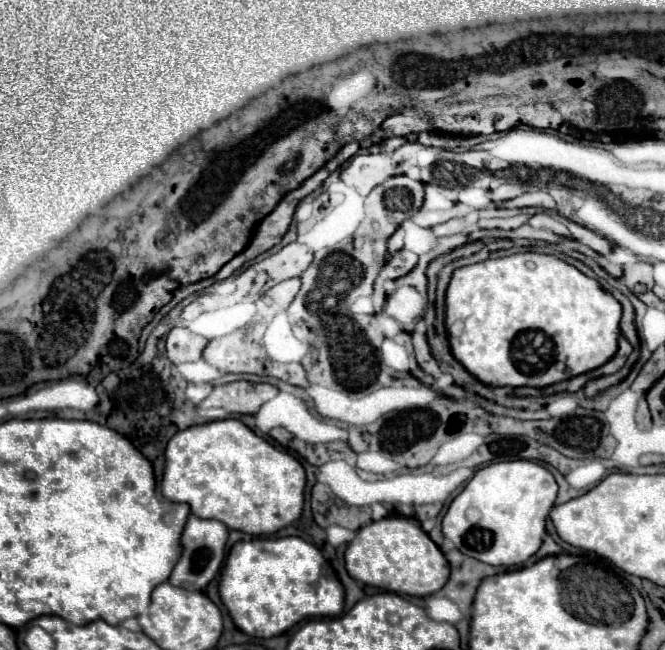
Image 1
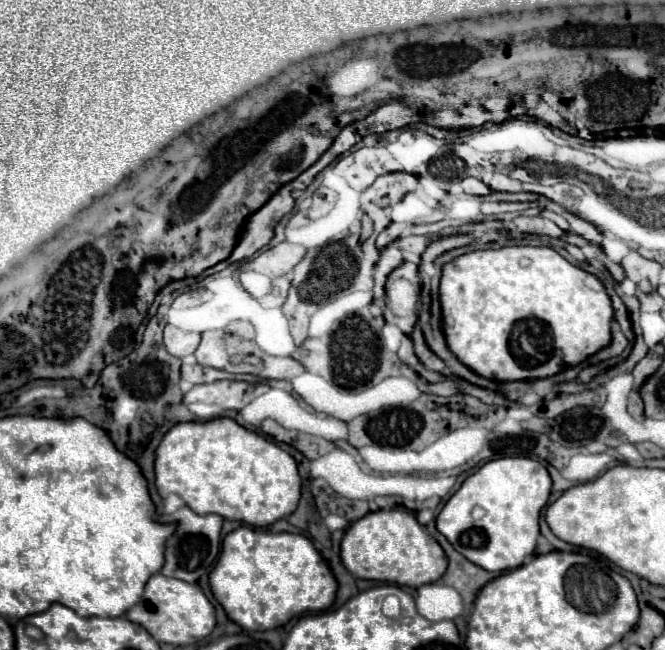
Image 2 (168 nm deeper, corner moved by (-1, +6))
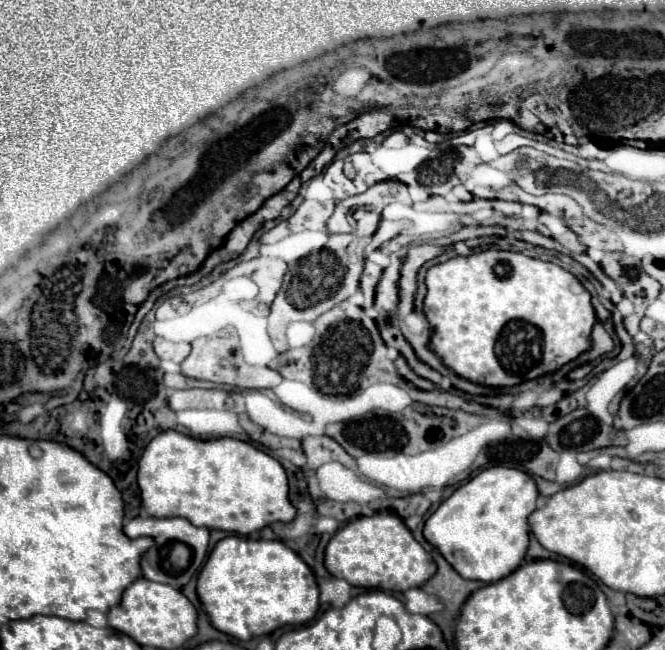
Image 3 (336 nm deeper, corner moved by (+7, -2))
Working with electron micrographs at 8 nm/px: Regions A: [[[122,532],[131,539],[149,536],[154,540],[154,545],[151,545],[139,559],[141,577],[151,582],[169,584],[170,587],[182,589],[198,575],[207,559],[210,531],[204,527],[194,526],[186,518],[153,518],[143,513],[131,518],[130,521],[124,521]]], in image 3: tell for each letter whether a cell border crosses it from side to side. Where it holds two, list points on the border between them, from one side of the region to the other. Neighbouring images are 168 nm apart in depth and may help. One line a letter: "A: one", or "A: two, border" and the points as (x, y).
A: one

